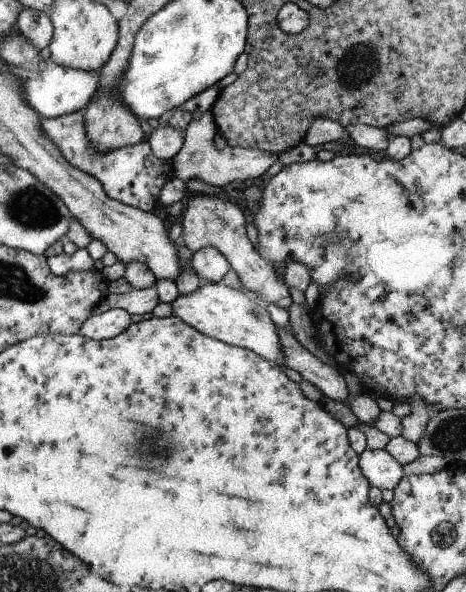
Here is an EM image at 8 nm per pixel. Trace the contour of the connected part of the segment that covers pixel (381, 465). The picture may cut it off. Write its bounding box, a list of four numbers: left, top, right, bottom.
[360,449,405,490]

